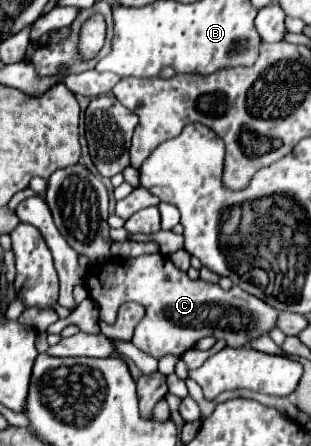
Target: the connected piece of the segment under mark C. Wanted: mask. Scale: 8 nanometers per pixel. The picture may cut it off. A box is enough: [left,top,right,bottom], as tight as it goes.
[84,253,278,359]

